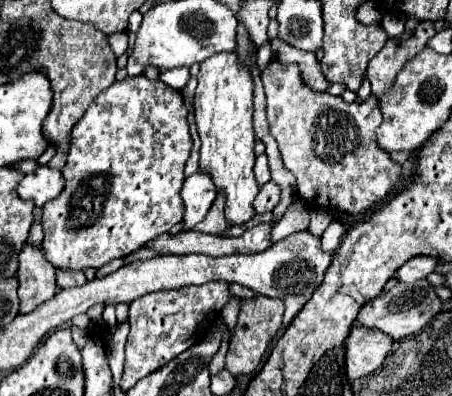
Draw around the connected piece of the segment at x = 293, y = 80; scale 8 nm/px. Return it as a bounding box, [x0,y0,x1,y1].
[260,60,402,214]

